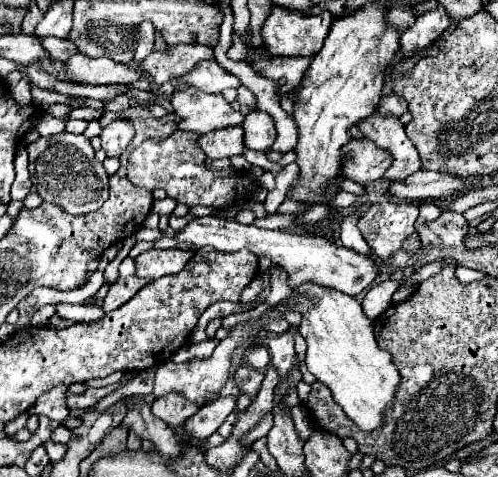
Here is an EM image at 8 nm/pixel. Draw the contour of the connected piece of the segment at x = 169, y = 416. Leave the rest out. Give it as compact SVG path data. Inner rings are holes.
M168 394L164 398L154 400L152 412L154 412L154 416L164 418L164 422L170 428L180 428L186 422L186 418L190 418L190 416L194 416L198 412L198 406L188 402L180 394Z

